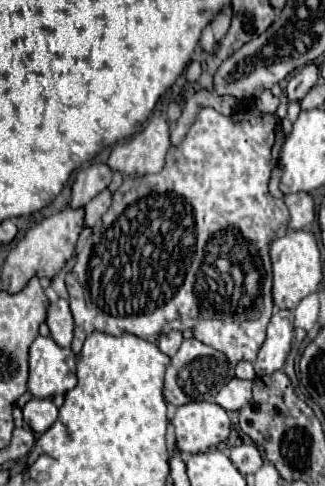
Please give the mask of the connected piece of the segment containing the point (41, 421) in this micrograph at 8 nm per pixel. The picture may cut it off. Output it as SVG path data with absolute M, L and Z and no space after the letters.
M30 399L24 407L24 423L34 433L44 433L56 419L58 419L58 407L50 399Z

